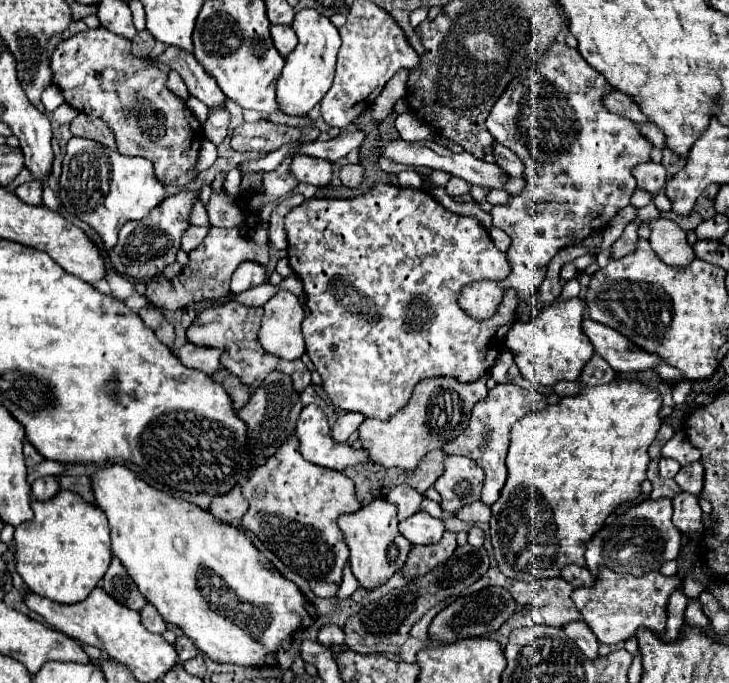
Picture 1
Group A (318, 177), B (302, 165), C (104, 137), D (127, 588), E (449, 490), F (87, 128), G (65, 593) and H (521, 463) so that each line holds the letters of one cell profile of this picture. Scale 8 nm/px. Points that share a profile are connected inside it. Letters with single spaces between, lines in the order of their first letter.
A B
C F
D
E
G
H

